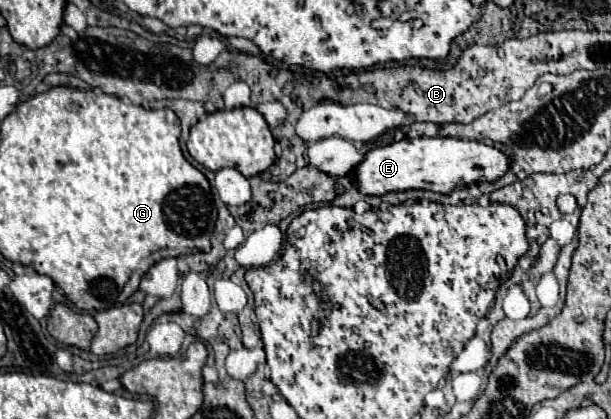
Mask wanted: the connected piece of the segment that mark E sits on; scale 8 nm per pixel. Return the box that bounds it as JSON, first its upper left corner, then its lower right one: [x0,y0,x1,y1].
[355,137,509,195]

